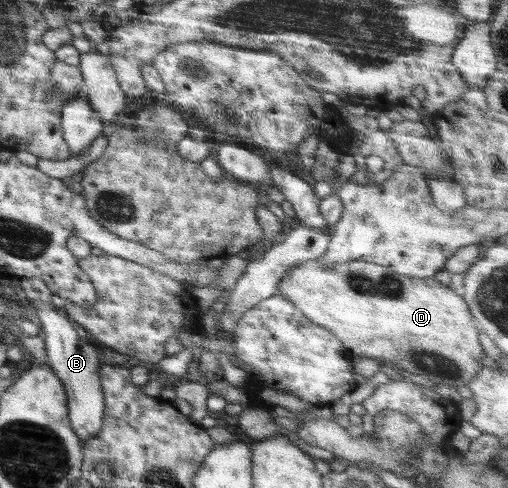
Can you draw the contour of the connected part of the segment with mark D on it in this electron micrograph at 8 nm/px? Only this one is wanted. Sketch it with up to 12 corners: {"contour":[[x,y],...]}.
{"contour":[[349,260],[276,292],[352,356],[460,388],[483,366],[460,292]]}

